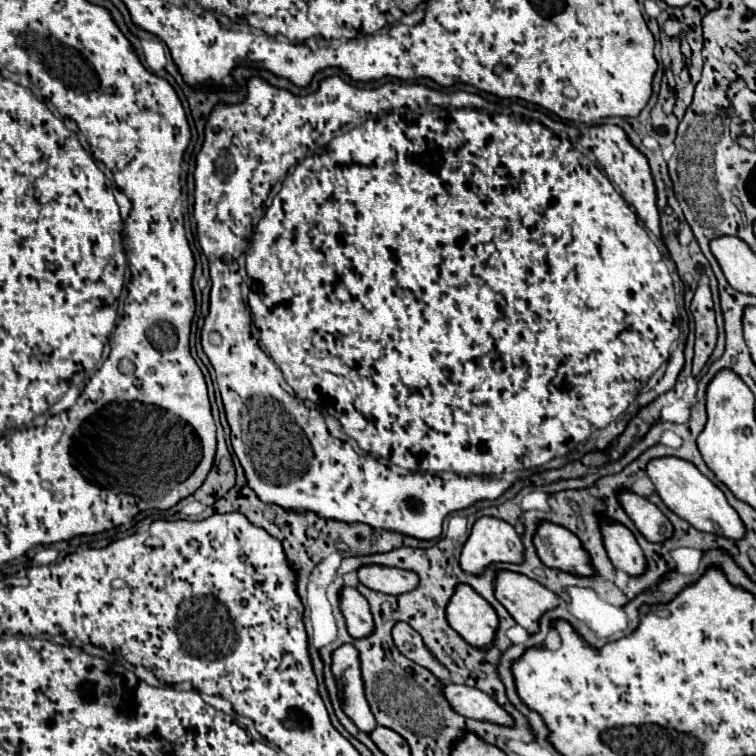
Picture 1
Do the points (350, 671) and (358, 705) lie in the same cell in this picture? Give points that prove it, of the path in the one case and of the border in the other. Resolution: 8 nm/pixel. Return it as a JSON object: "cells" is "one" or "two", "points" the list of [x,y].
{"cells":"one","points":[[353,688]]}

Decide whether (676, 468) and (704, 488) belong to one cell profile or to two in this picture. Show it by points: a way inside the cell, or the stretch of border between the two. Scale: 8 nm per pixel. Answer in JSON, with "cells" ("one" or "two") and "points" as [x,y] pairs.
{"cells":"one","points":[[691,476]]}

